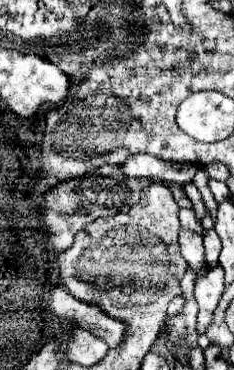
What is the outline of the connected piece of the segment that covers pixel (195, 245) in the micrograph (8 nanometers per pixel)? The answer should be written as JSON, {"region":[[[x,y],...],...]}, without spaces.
{"region":[[[180,229],[180,253],[186,263],[194,269],[196,277],[204,277],[208,271],[208,263],[204,259],[204,245],[200,235],[192,233],[190,229]]]}

